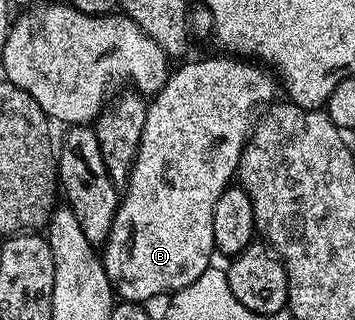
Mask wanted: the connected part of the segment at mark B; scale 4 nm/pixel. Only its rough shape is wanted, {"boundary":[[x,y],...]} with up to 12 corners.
{"boundary":[[175,69],[102,259],[121,301],[213,263],[214,206],[277,77]]}

